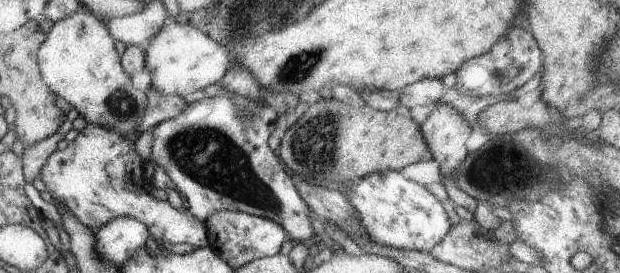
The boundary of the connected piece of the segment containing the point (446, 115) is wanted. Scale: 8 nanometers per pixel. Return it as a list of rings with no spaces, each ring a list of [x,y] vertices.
[[[437,103],[436,107],[429,113],[428,117],[420,127],[421,132],[424,134],[424,139],[427,141],[427,146],[431,151],[434,160],[440,164],[441,181],[456,206],[461,205],[464,209],[474,212],[477,208],[477,199],[471,195],[465,194],[464,191],[457,188],[457,183],[453,180],[452,175],[457,170],[457,167],[466,159],[469,154],[466,148],[466,142],[470,137],[472,127],[469,125],[460,113],[453,109],[450,105],[444,103]]]

